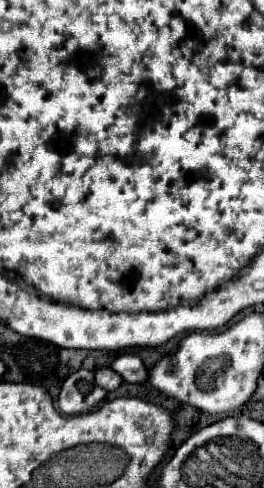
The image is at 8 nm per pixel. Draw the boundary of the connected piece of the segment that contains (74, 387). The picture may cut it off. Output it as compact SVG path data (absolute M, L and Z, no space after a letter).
M77 370L63 382L57 406L65 416L85 414L97 406L105 394L107 392L95 384L91 370Z

